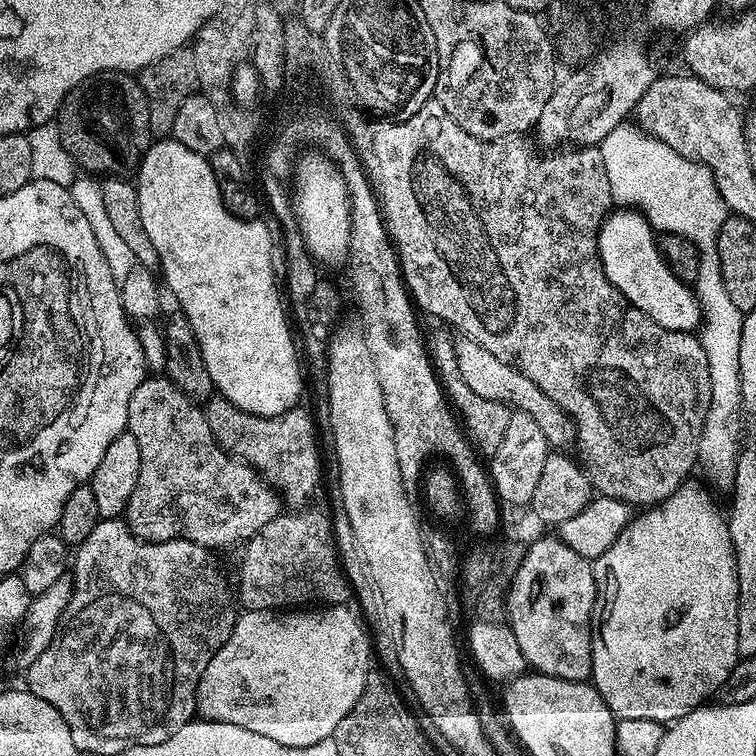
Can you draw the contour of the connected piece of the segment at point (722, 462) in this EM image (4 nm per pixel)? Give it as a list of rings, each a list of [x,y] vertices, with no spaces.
[[[625,122],[610,130],[598,147],[602,162],[606,162],[606,178],[610,178],[613,201],[643,212],[657,233],[669,232],[690,238],[700,251],[700,269],[694,281],[694,291],[702,313],[702,327],[698,335],[710,366],[712,399],[702,426],[700,460],[712,467],[713,474],[724,486],[731,485],[742,447],[740,416],[744,412],[744,399],[742,378],[738,378],[738,346],[742,342],[745,313],[740,312],[738,306],[730,302],[730,294],[726,294],[726,282],[722,282],[718,258],[716,239],[718,230],[722,230],[722,222],[726,222],[730,215],[728,207],[708,167],[698,160],[689,160],[666,146],[666,142],[655,140],[631,123]]]

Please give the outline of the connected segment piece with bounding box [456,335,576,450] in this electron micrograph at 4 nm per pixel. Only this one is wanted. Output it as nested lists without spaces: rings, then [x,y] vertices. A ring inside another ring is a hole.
[[[461,335],[456,340],[456,353],[458,370],[462,373],[466,386],[470,386],[474,394],[482,398],[490,398],[490,402],[502,402],[517,412],[530,414],[534,422],[538,422],[542,434],[546,434],[549,445],[553,449],[568,450],[568,447],[571,449],[575,445],[576,424],[552,399],[542,394],[542,390],[538,390],[538,386],[534,386],[534,382],[530,382],[530,378],[526,378],[522,370],[502,362],[502,358],[490,354],[486,346],[478,346],[478,342],[474,342],[469,336]]]

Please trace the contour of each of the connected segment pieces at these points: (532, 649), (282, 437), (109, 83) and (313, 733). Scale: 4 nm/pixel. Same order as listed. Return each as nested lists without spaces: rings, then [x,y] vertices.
[[[555,535],[529,543],[519,562],[506,597],[506,623],[512,629],[514,638],[518,638],[518,647],[524,654],[527,667],[541,676],[587,681],[592,674],[592,630],[596,611],[592,564],[582,558],[582,554],[570,550],[570,546],[563,544]]]
[[[214,394],[203,409],[216,443],[260,473],[279,492],[281,501],[289,509],[303,509],[311,501],[308,499],[320,484],[320,448],[316,445],[316,424],[303,406],[277,416],[255,416],[234,406],[225,396]]]
[[[101,72],[89,80],[83,80],[81,84],[74,86],[74,90],[70,90],[70,94],[64,96],[60,110],[54,117],[54,123],[62,134],[62,146],[66,146],[73,160],[85,173],[99,174],[104,178],[131,177],[139,169],[144,155],[148,153],[149,144],[154,140],[150,130],[147,102],[139,79],[127,72]]]
[[[320,606],[315,610],[273,610],[263,608],[253,612],[244,610],[236,617],[236,625],[226,638],[222,650],[210,658],[206,670],[202,670],[202,678],[198,682],[196,691],[196,710],[205,720],[214,722],[230,722],[234,726],[242,726],[254,734],[262,734],[262,738],[271,738],[273,742],[282,742],[282,746],[294,746],[295,748],[305,748],[314,746],[323,740],[331,740],[336,735],[336,728],[354,710],[358,698],[362,698],[364,688],[370,682],[368,667],[372,664],[372,644],[368,641],[368,632],[364,629],[364,624],[351,612],[348,606]]]

